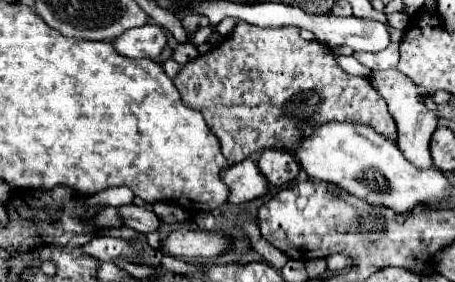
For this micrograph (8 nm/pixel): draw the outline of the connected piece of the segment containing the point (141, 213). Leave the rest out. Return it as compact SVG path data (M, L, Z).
M138 205L120 207L120 215L122 215L126 227L132 227L140 233L152 233L160 227L160 219L156 217L156 213L146 211L144 207L138 207Z

